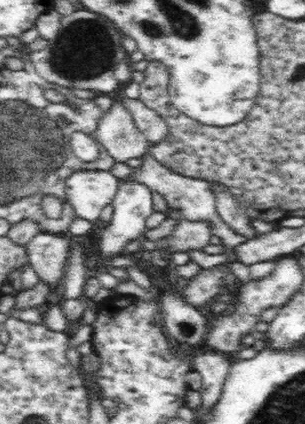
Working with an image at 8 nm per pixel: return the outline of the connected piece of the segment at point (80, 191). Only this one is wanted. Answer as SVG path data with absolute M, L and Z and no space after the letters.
M82 170L65 180L66 201L73 207L76 218L93 222L107 203L112 203L122 182L110 170Z

